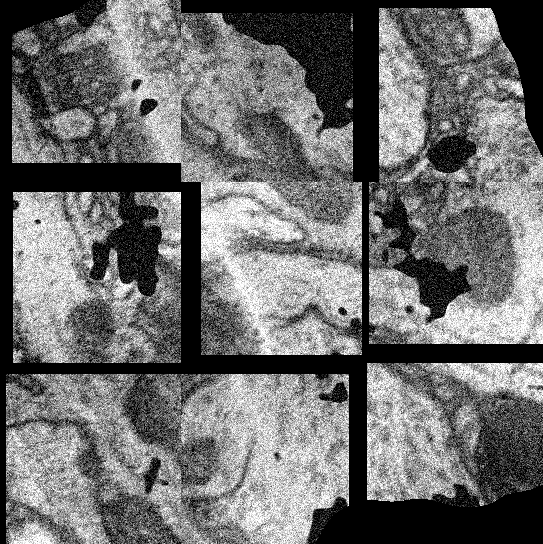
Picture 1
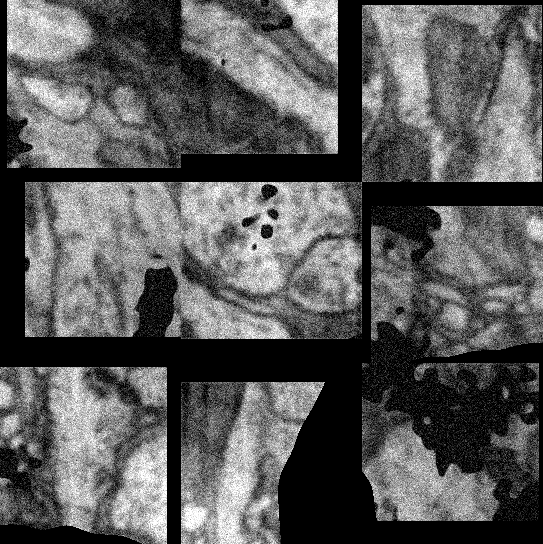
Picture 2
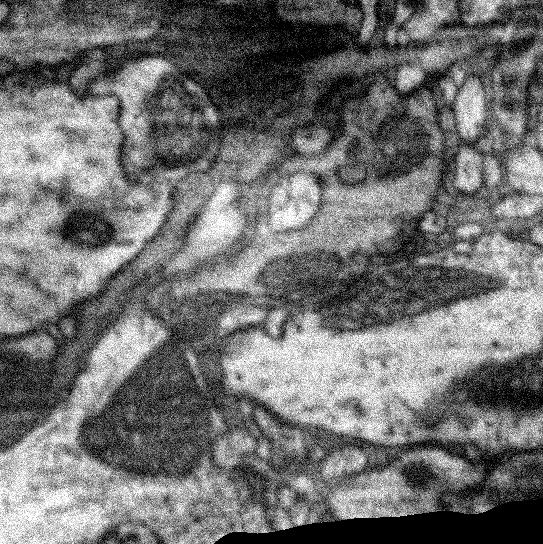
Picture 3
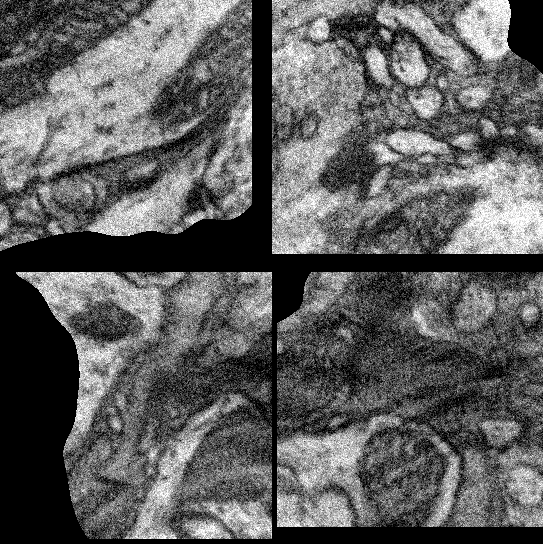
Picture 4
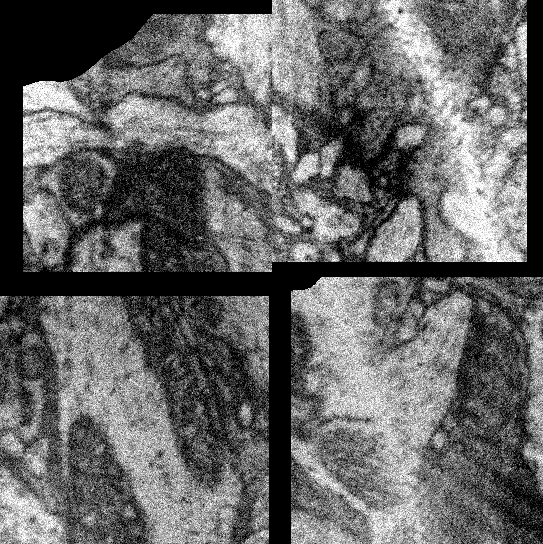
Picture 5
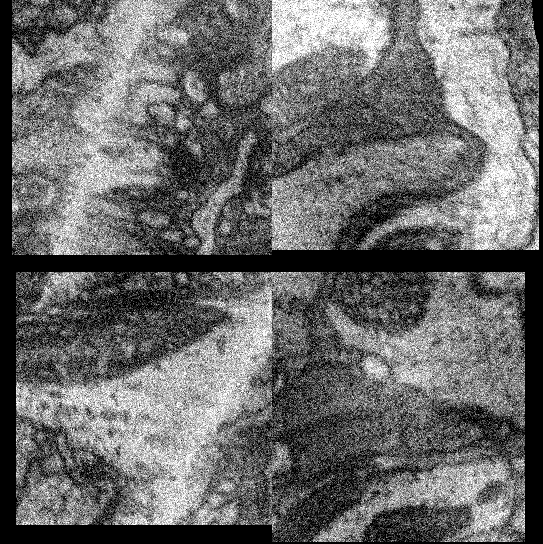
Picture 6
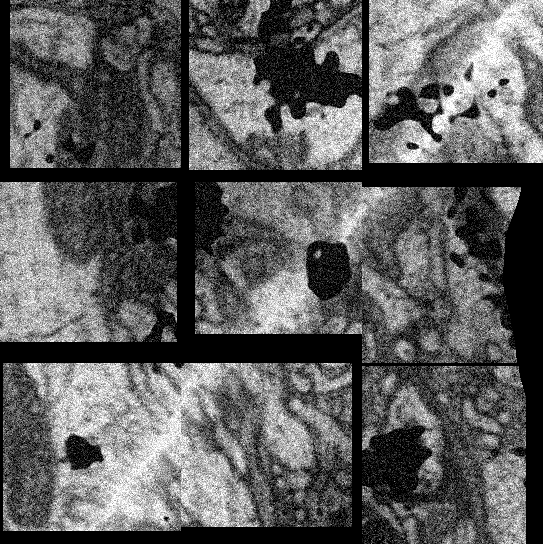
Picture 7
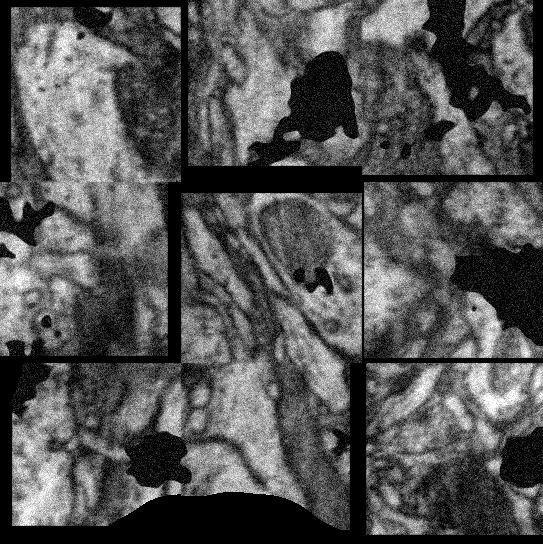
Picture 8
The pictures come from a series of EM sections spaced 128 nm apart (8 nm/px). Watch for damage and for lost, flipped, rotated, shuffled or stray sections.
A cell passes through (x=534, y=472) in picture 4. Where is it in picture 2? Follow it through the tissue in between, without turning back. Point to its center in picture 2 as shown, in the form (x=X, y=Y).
(x=66, y=101)

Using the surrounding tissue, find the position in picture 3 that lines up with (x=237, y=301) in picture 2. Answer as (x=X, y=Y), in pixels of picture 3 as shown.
(x=191, y=217)

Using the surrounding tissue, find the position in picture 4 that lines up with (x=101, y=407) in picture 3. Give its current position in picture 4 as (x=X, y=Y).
(x=194, y=454)

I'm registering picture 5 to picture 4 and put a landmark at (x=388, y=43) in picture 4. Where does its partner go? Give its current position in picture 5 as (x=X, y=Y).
(x=378, y=216)

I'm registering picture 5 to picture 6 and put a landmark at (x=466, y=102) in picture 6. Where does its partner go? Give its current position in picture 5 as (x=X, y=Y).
(x=179, y=133)

